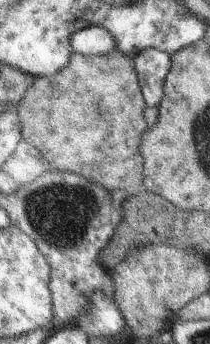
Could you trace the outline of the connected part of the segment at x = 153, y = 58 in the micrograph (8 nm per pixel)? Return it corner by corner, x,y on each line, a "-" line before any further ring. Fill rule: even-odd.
150,47
142,50
134,61
148,106
159,108
166,96
167,75
172,67
171,55
167,51

